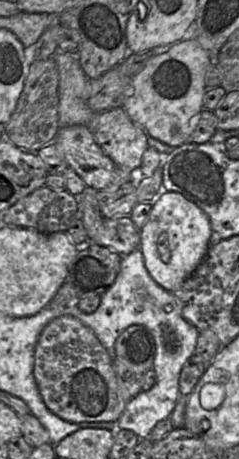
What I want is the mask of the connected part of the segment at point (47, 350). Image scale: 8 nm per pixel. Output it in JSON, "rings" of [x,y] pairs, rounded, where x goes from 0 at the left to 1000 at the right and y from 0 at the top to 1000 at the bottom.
{"rings":[[[297,686],[222,695],[172,723],[138,815],[197,889],[276,919],[485,919],[531,882],[448,763],[372,712]]]}

